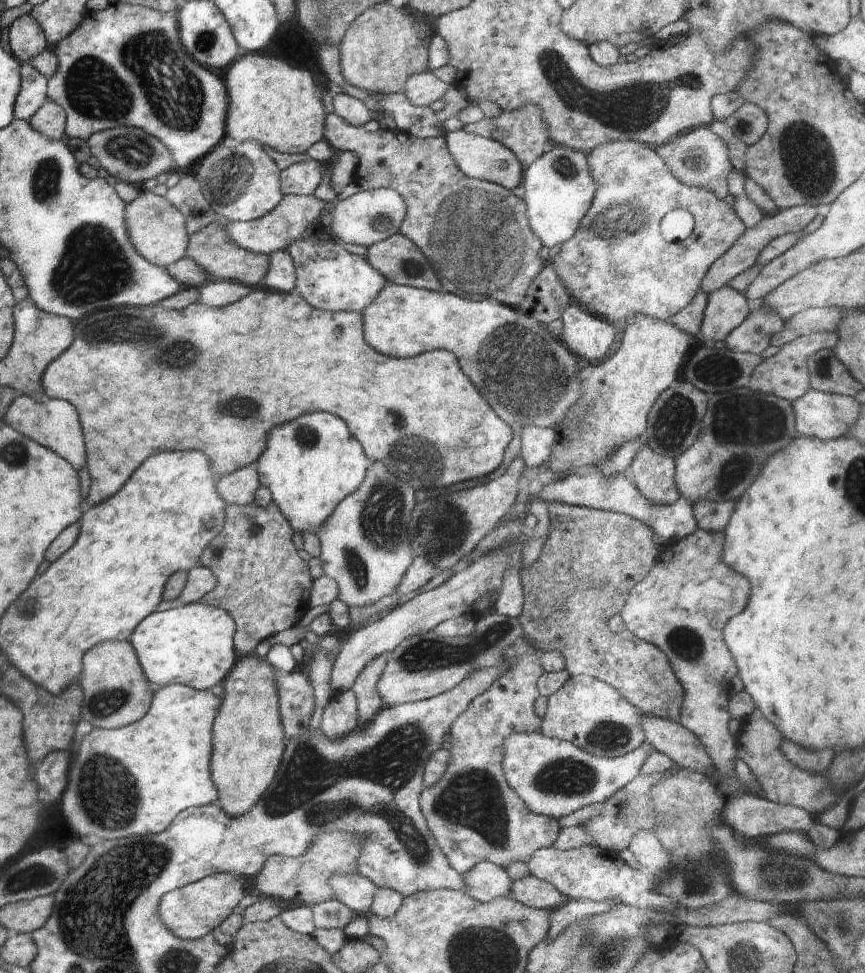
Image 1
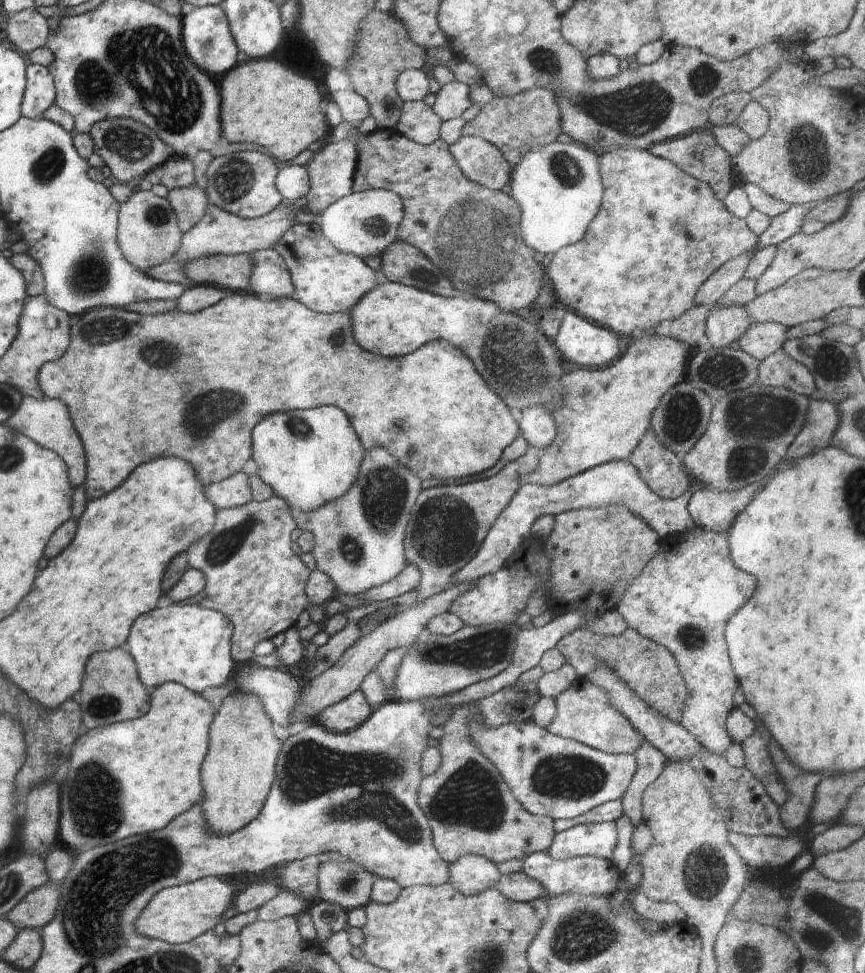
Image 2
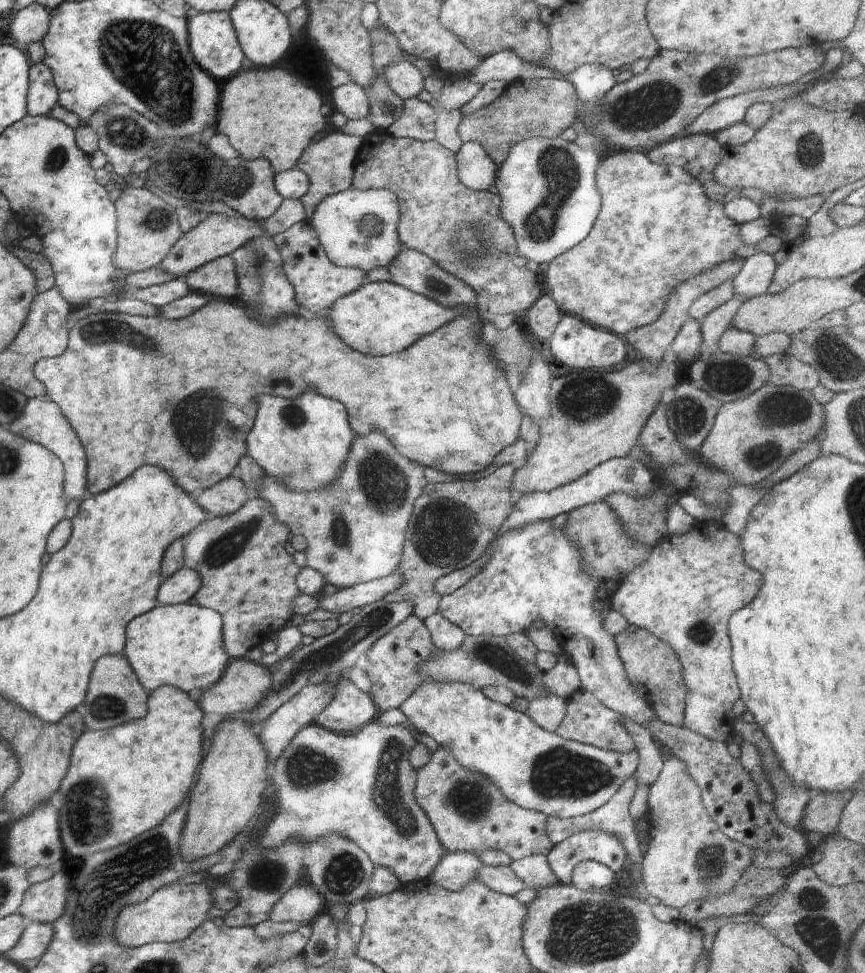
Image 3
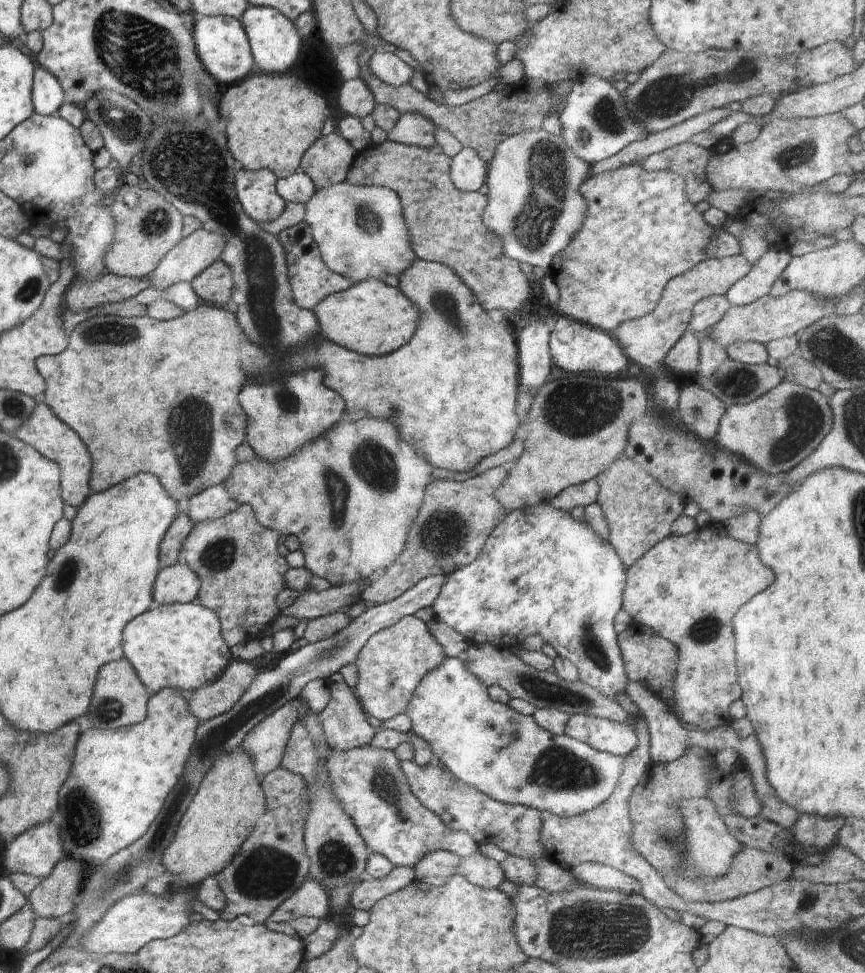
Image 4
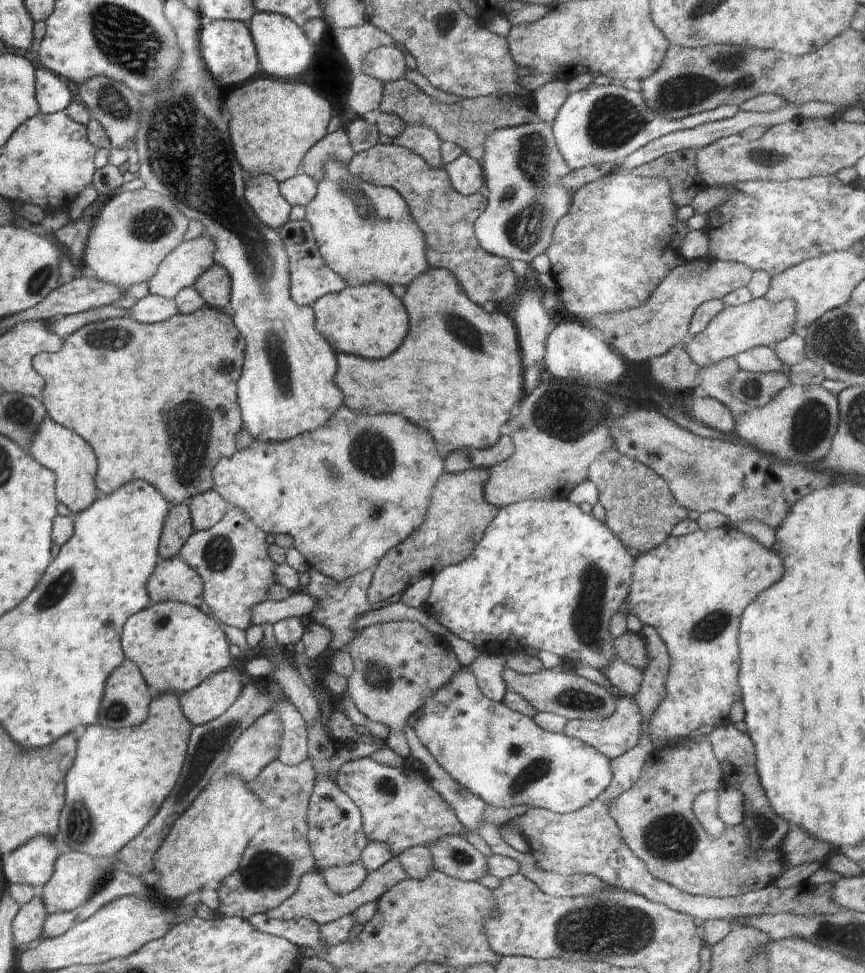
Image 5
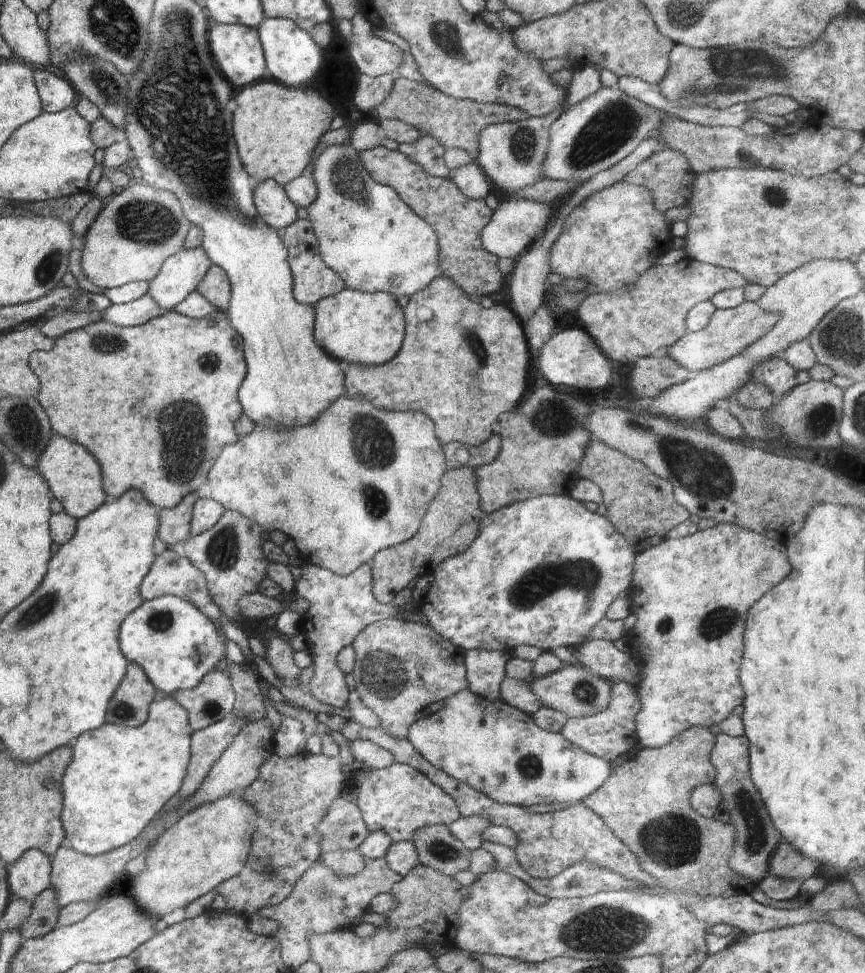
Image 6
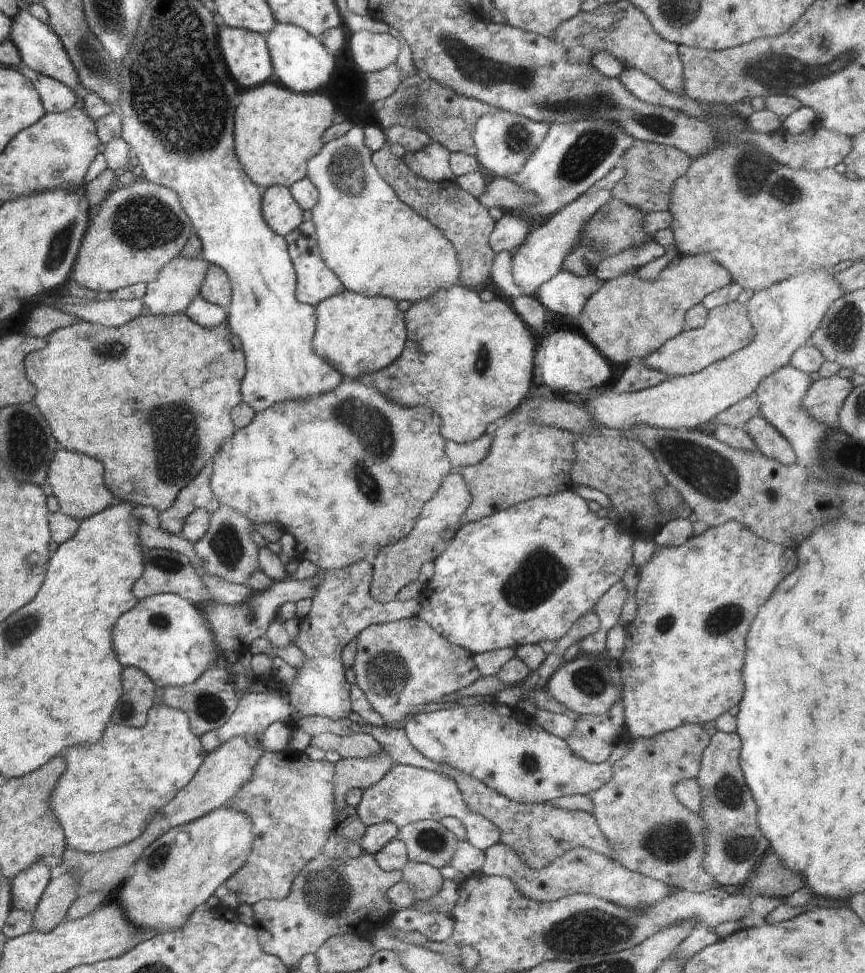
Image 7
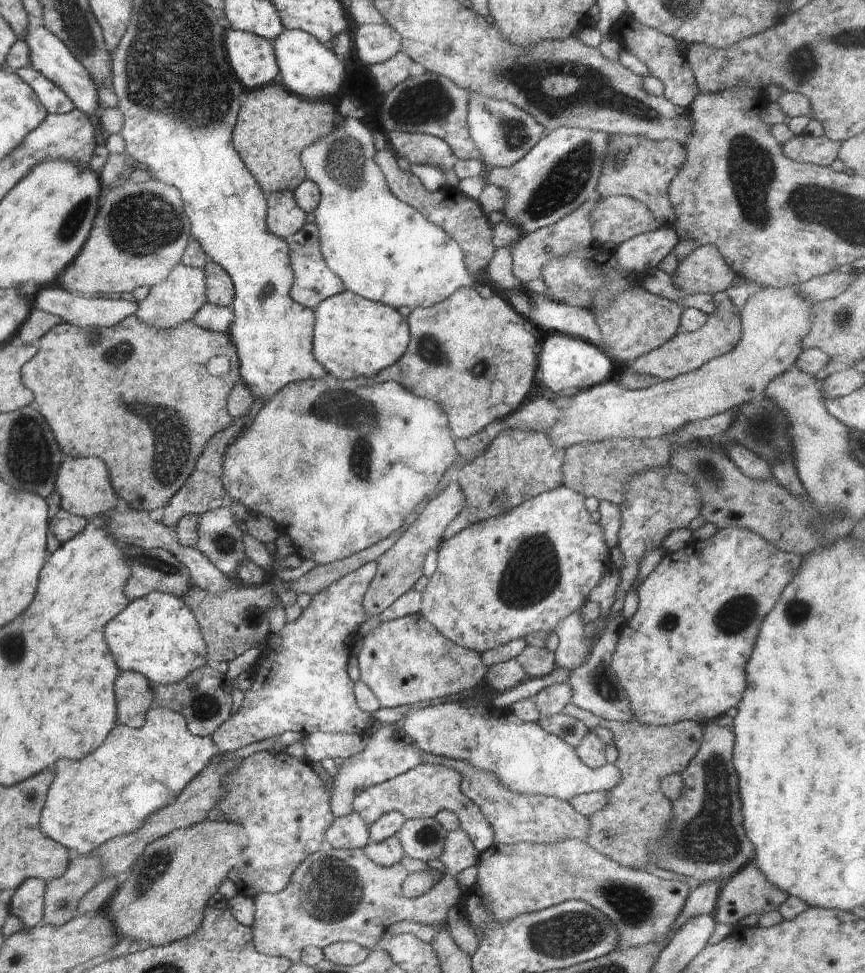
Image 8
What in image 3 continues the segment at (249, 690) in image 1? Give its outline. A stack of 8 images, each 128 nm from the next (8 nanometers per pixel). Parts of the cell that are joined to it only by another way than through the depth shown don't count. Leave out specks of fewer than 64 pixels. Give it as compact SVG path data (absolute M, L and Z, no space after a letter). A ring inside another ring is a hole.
M239 716L224 718L216 732L203 742L206 754L198 767L196 780L189 793L190 806L187 806L184 830L179 839L179 856L184 865L221 852L236 840L236 836L248 830L248 824L261 813L263 793L268 786L266 768L270 763L269 755L263 748L258 736L251 732Z

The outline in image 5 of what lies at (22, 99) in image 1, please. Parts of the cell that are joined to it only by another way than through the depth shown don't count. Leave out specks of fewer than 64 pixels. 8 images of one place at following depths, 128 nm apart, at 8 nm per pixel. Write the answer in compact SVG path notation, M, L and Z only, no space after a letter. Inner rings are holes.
M41 67L36 75L39 112L52 114L64 111L72 102L71 87L54 72Z

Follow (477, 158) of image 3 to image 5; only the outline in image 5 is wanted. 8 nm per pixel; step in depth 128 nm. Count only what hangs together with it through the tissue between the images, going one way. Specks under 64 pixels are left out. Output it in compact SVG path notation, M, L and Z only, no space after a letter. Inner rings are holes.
M464 152L445 165L445 168L452 186L460 195L471 196L478 193L485 182L480 162Z

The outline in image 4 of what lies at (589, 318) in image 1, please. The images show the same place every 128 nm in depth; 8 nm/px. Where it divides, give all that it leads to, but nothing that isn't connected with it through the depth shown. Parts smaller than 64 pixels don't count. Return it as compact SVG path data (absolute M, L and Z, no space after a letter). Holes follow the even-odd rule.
M558 315L555 324L551 327L549 337L549 350L554 364L570 374L598 374L614 376L626 370L627 357L623 349L613 340L607 332L594 329L589 325L580 323L565 315Z

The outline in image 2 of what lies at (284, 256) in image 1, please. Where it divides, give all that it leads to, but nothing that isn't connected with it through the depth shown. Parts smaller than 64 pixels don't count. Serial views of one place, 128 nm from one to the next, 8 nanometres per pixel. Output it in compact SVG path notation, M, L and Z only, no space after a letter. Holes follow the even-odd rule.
M274 249L256 250L252 258L250 291L259 298L289 298L294 292L288 266Z

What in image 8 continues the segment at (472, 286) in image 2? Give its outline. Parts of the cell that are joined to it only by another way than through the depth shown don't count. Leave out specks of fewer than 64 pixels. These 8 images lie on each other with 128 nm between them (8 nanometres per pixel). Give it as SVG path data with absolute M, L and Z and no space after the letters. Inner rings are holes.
M391 148L382 151L376 151L375 162L384 173L384 178L390 192L401 200L415 208L426 220L439 226L452 240L462 248L466 268L472 276L478 276L479 273L488 268L490 260L494 258L495 246L493 245L493 226L488 221L488 215L482 210L477 200L471 200L456 187L453 190L447 186L430 192L424 188L418 177L411 172L406 172L398 167L397 157Z

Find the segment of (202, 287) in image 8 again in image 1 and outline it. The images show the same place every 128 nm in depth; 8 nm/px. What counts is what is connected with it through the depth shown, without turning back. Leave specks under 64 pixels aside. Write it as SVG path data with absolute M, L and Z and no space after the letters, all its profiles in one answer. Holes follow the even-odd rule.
M284 195L282 201L269 214L252 221L229 221L225 230L236 247L262 255L285 250L295 242L316 220L327 211L329 205L314 195Z

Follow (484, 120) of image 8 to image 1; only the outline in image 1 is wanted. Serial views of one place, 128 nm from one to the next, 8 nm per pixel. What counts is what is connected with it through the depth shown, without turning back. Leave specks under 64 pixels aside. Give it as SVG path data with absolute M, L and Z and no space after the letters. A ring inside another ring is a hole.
M558 145L524 168L521 185L526 191L523 199L525 215L529 229L542 246L551 249L566 244L576 235L584 216L590 211L597 187L587 161L588 154Z

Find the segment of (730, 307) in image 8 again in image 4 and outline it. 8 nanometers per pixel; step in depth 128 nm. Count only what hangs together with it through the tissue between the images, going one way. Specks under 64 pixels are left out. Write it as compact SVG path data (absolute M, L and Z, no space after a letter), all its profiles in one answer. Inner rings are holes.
M789 291L785 296L770 297L769 295L756 300L747 306L732 305L728 313L709 330L709 338L717 341L724 349L738 342L758 342L766 345L775 339L798 336L808 326L816 323L830 312L836 301L822 301L808 292Z

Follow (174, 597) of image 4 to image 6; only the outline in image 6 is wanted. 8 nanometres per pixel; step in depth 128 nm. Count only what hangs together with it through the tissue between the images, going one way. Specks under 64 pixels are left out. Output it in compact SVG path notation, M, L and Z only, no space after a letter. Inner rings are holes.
M167 548L162 554L156 555L140 590L144 601L164 595L174 595L199 608L200 612L215 623L223 619L223 612L220 612L220 608L216 608L216 604L212 604L212 596L208 592L204 573L198 570L188 558L179 556L172 549Z

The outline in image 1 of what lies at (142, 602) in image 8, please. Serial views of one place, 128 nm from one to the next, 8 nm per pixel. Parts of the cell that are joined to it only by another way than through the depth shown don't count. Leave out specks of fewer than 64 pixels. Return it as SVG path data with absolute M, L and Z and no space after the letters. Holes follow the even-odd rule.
M197 602L164 612L153 611L136 626L128 641L134 646L150 684L164 687L177 683L208 691L224 681L238 662L233 644L235 633L235 621L228 612Z

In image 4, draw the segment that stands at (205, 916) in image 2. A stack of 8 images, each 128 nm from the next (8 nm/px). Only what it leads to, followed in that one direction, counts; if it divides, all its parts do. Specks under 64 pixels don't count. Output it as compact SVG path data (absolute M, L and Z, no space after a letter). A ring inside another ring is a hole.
M170 890L170 898L154 896L150 892L138 892L118 900L105 916L82 938L80 944L88 953L108 955L111 953L128 955L136 954L152 940L168 939L181 932L188 924L188 901L194 896L184 891Z

